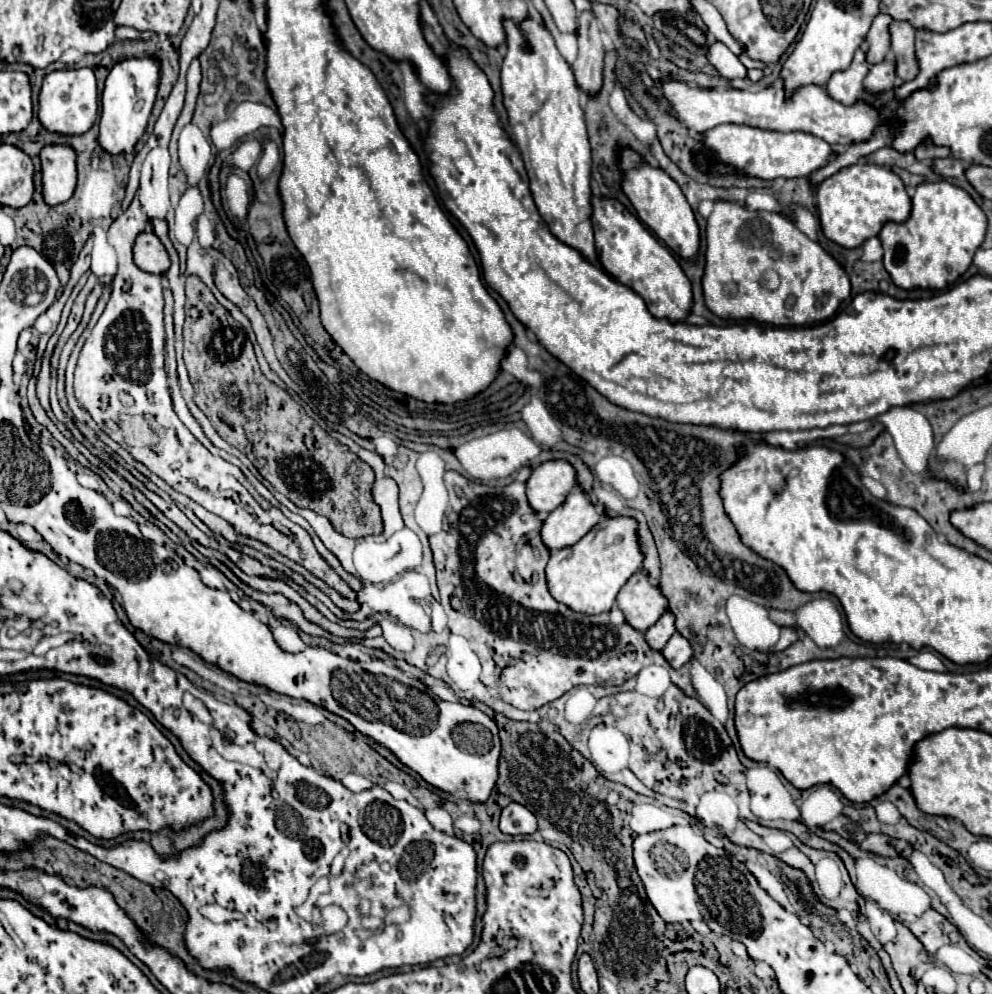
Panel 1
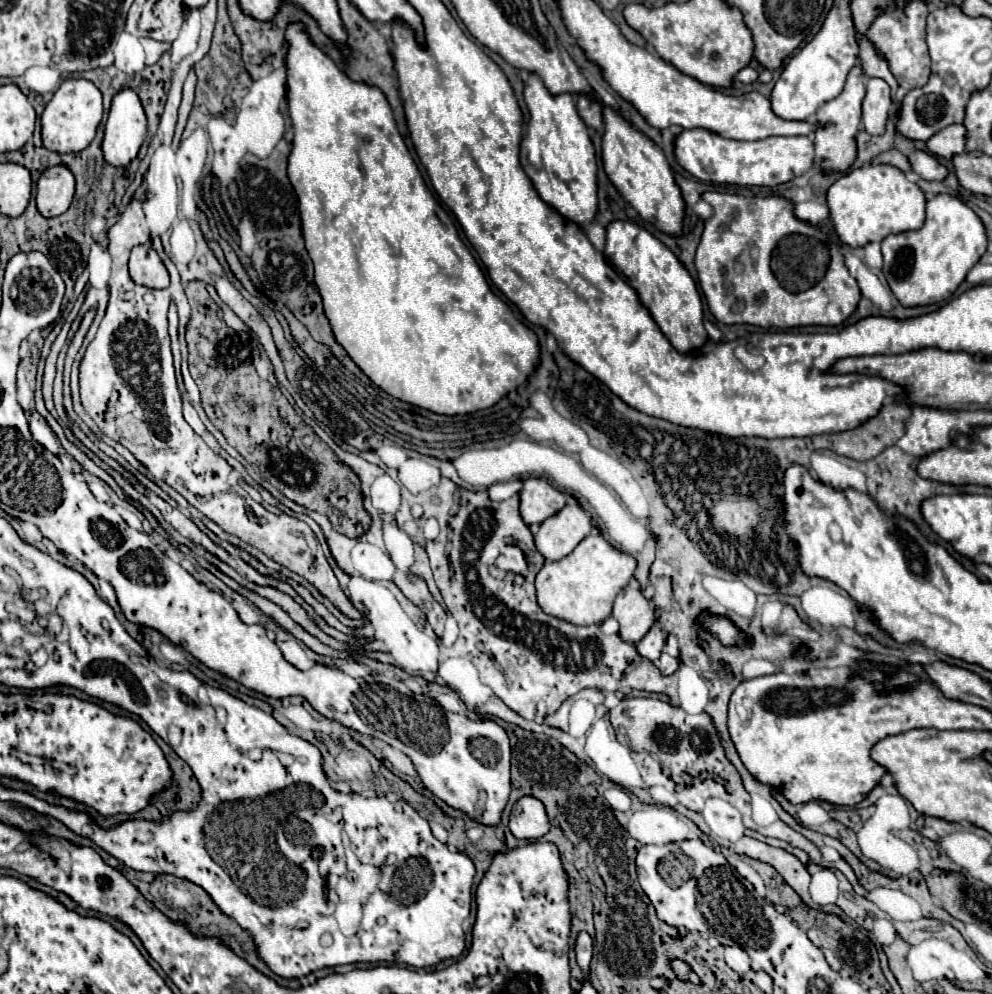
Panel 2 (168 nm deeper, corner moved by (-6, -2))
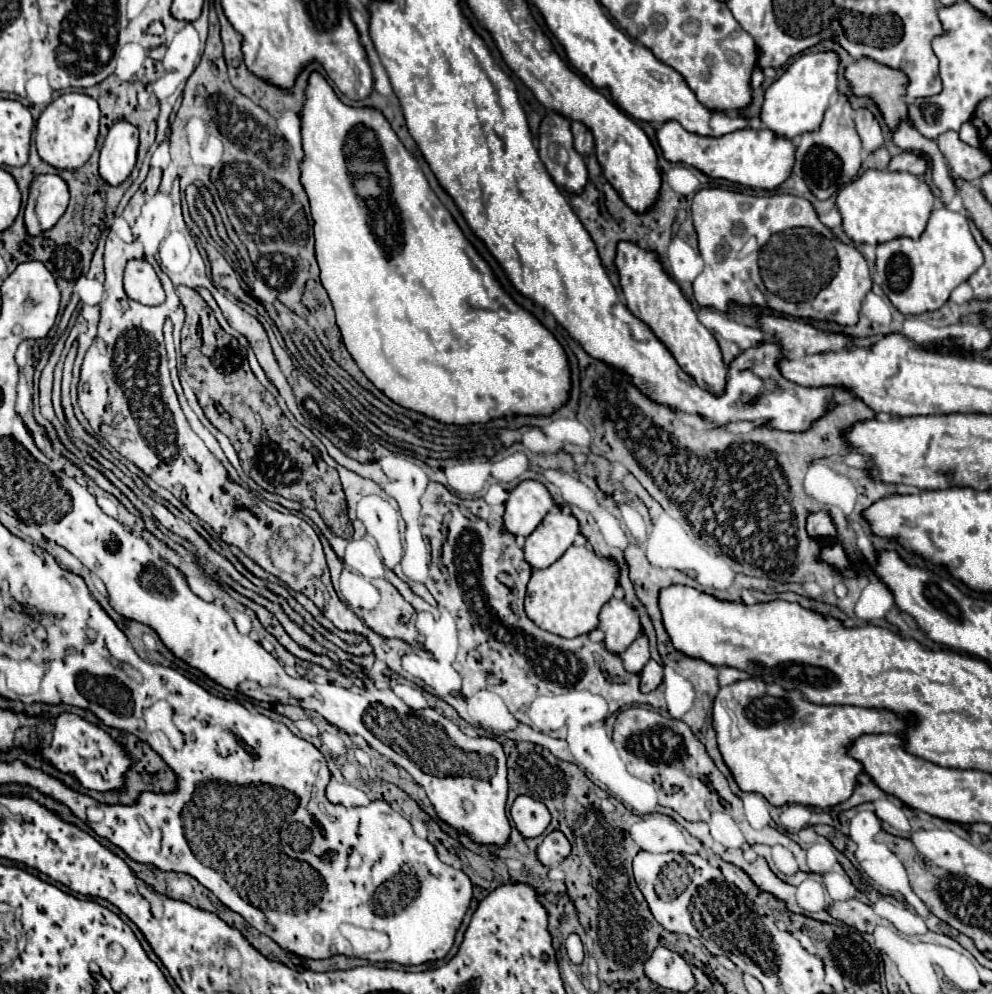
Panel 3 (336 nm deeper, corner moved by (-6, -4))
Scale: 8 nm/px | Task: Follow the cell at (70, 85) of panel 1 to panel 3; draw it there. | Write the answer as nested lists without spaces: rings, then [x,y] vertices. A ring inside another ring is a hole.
[[[62,94],[56,98],[36,122],[36,150],[40,158],[58,170],[78,170],[88,162],[96,148],[100,124],[98,102],[86,94]]]

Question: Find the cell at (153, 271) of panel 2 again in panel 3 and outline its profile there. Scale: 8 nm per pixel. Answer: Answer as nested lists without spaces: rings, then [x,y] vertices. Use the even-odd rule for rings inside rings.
[[[130,260],[124,270],[124,290],[128,298],[144,304],[158,306],[164,302],[162,284],[154,272],[154,268],[144,260]]]

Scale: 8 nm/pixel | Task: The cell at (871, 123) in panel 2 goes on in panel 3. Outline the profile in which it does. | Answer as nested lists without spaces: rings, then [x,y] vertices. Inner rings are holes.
[[[864,108],[854,112],[854,126],[856,132],[862,140],[862,148],[864,152],[872,154],[874,150],[878,150],[882,146],[882,132],[880,132],[880,124],[878,120]]]

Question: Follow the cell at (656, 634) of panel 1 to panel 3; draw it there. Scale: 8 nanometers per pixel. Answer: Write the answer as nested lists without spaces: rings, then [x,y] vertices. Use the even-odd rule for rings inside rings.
[[[640,634],[626,650],[626,656],[620,654],[622,664],[628,672],[632,674],[640,674],[640,670],[644,668],[644,664],[650,660],[650,652],[648,652],[648,638],[644,634]],[[626,658],[626,662],[624,662]]]

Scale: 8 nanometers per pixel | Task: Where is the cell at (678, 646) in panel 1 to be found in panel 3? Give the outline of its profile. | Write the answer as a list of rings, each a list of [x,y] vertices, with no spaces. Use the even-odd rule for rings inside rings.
[[[654,660],[646,662],[644,670],[640,672],[640,692],[646,694],[646,692],[652,692],[654,688],[658,688],[662,682],[662,676],[664,676],[662,666],[658,666]]]

